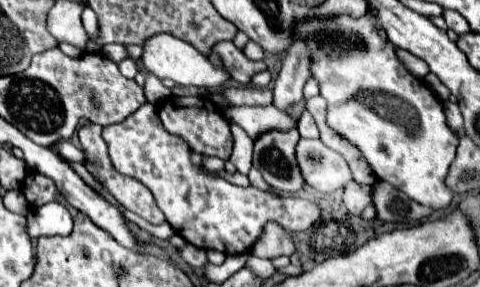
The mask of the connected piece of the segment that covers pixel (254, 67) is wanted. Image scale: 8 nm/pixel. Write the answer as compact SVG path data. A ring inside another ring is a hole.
M221 41L213 47L213 53L221 55L225 69L231 73L231 79L239 85L249 85L255 73L261 73L267 69L265 61L251 61L243 55L241 49L233 45L233 41Z

